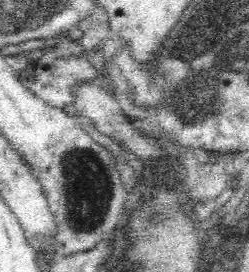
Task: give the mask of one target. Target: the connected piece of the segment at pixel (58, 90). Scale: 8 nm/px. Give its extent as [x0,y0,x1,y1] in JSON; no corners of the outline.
[16,39,98,108]

